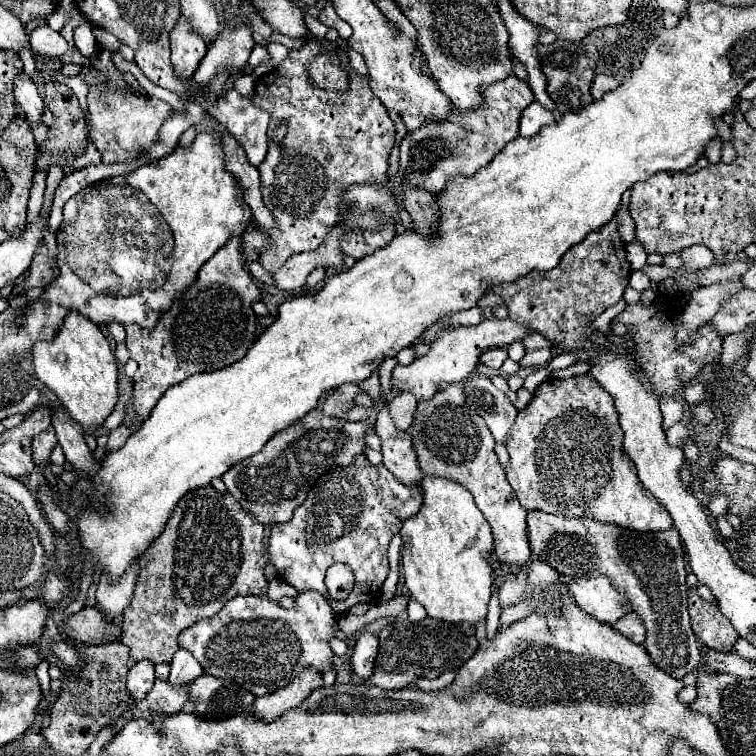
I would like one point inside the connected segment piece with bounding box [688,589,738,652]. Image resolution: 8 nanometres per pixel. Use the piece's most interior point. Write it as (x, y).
(714, 630)

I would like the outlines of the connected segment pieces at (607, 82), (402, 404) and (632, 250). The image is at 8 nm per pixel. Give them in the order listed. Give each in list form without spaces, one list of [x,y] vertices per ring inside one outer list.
[[[596,75],[590,91],[592,91],[592,97],[594,97],[594,99],[600,99],[606,91],[612,91],[612,89],[616,89],[616,87],[618,87],[618,83],[616,83],[612,77],[608,77],[608,75]]]
[[[404,391],[404,393],[400,393],[398,397],[394,397],[390,401],[388,409],[390,409],[390,417],[392,417],[394,425],[400,431],[406,431],[412,423],[414,411],[416,411],[416,397],[410,391]]]
[[[638,241],[626,245],[626,253],[628,253],[628,261],[632,271],[642,270],[642,267],[647,264],[647,253],[640,247]]]

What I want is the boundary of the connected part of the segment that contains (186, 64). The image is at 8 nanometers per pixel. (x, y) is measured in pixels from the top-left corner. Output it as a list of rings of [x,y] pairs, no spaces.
[[[180,17],[176,29],[172,29],[170,47],[172,47],[172,65],[176,77],[190,79],[206,53],[206,43],[202,41],[202,37],[196,37],[196,33],[192,33]]]

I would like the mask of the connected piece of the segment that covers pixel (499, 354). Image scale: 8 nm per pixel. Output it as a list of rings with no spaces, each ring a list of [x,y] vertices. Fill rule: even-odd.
[[[488,349],[488,351],[484,351],[484,353],[480,355],[480,361],[482,361],[486,367],[494,369],[494,371],[498,371],[498,369],[502,367],[504,359],[506,359],[506,349]]]

